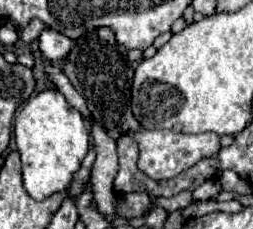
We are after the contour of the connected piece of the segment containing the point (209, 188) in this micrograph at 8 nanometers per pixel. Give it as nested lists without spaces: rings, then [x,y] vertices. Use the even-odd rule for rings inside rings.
[[[207,180],[207,182],[203,182],[201,186],[197,186],[197,188],[193,190],[193,200],[195,200],[195,202],[197,202],[197,200],[213,200],[213,198],[217,198],[219,192],[221,192],[219,180]]]

